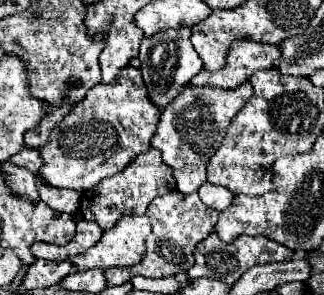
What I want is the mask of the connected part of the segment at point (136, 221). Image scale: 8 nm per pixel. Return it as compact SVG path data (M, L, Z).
M127 215L117 227L103 233L101 241L83 255L73 255L69 261L79 269L105 269L105 267L133 267L145 257L145 239L151 233L147 217Z

